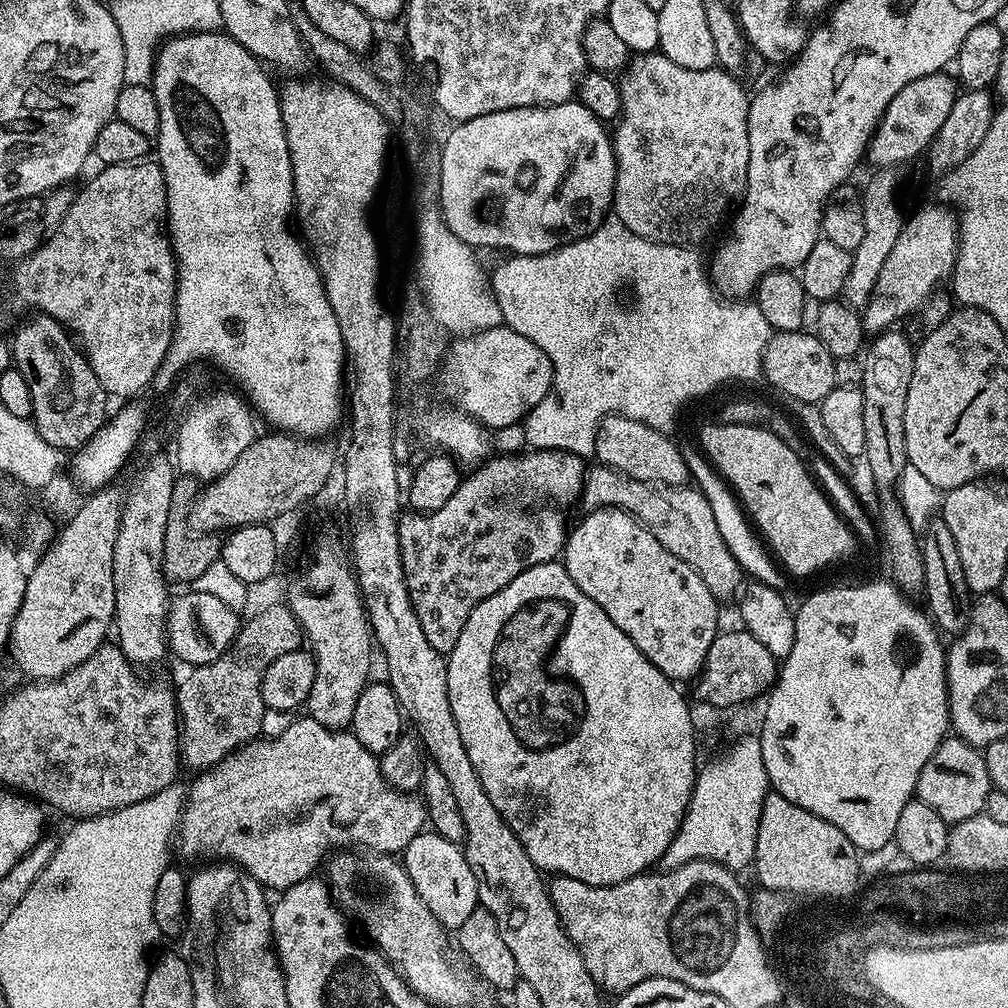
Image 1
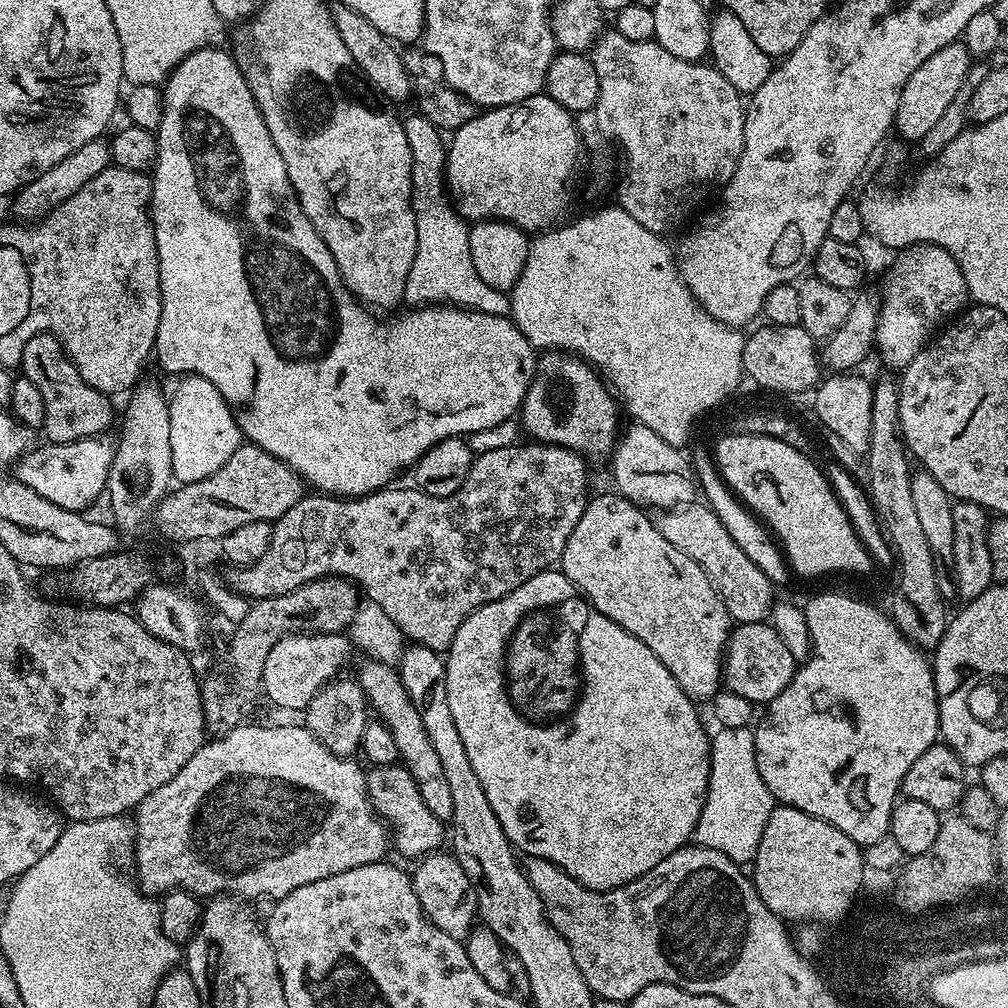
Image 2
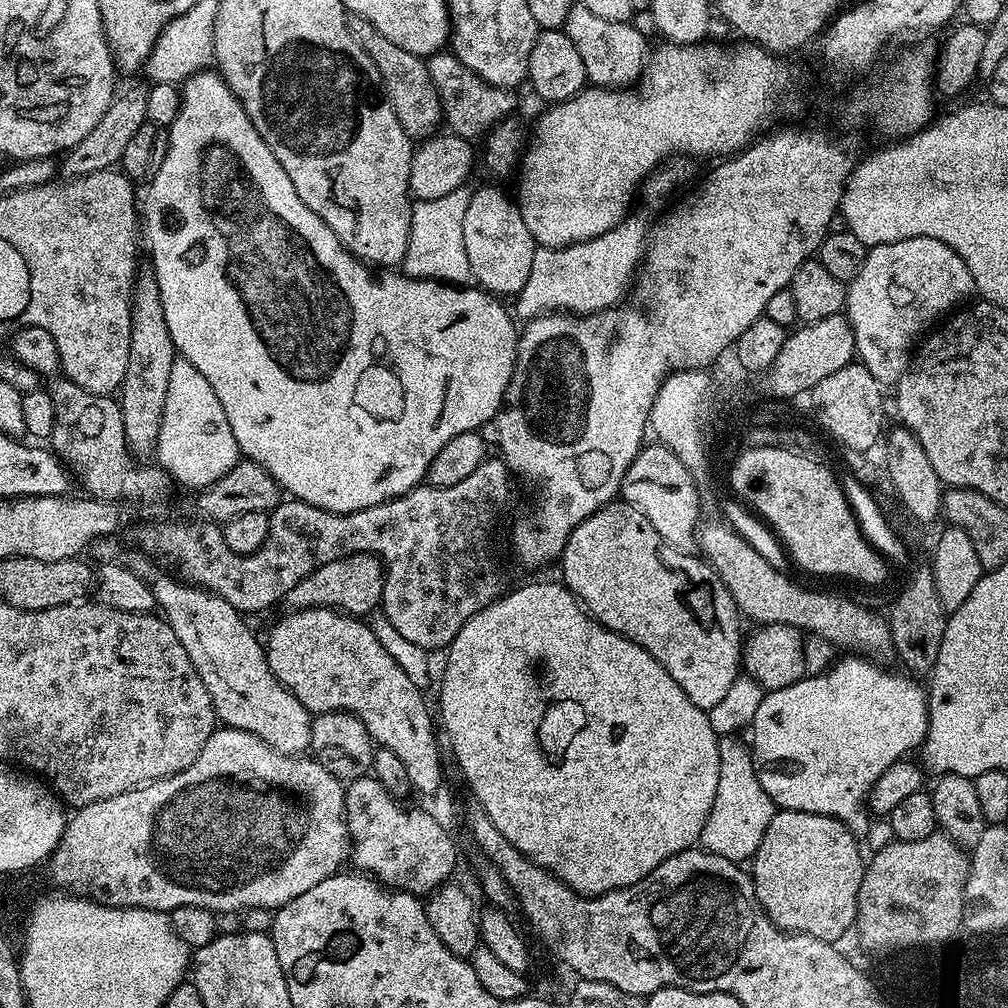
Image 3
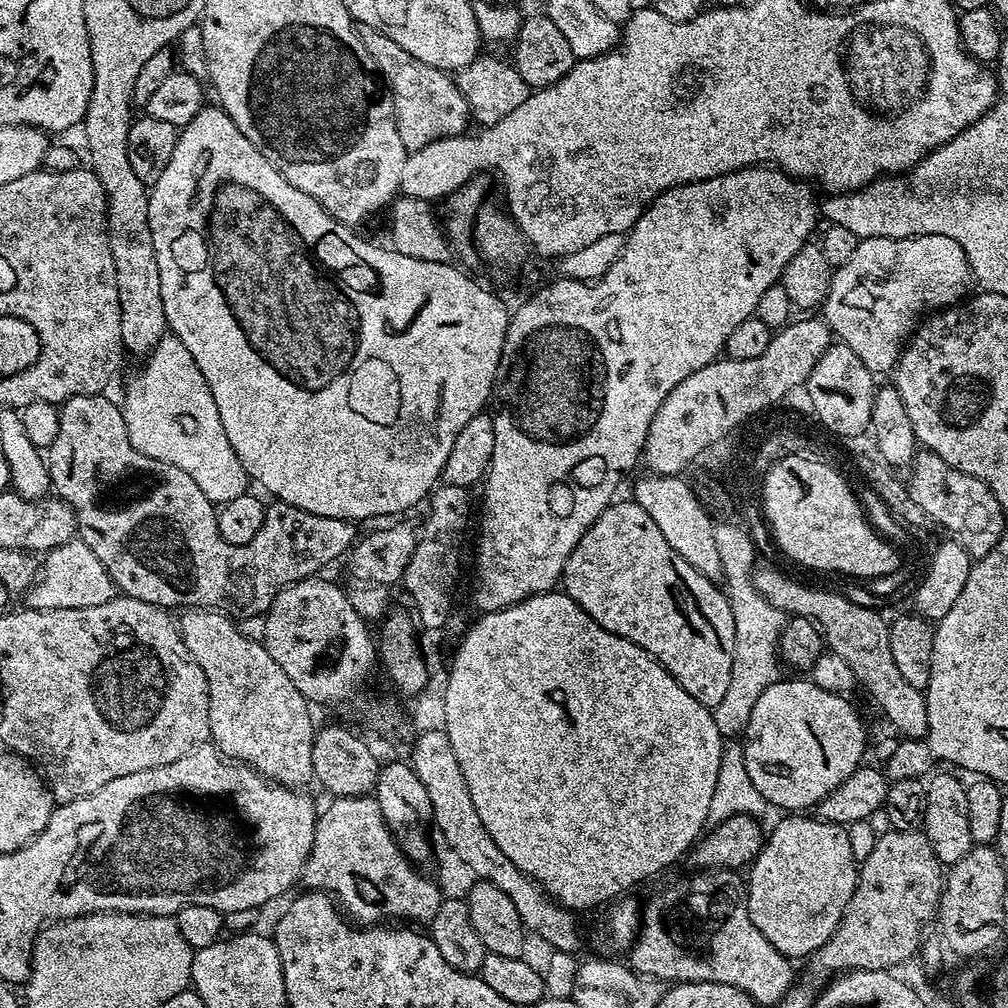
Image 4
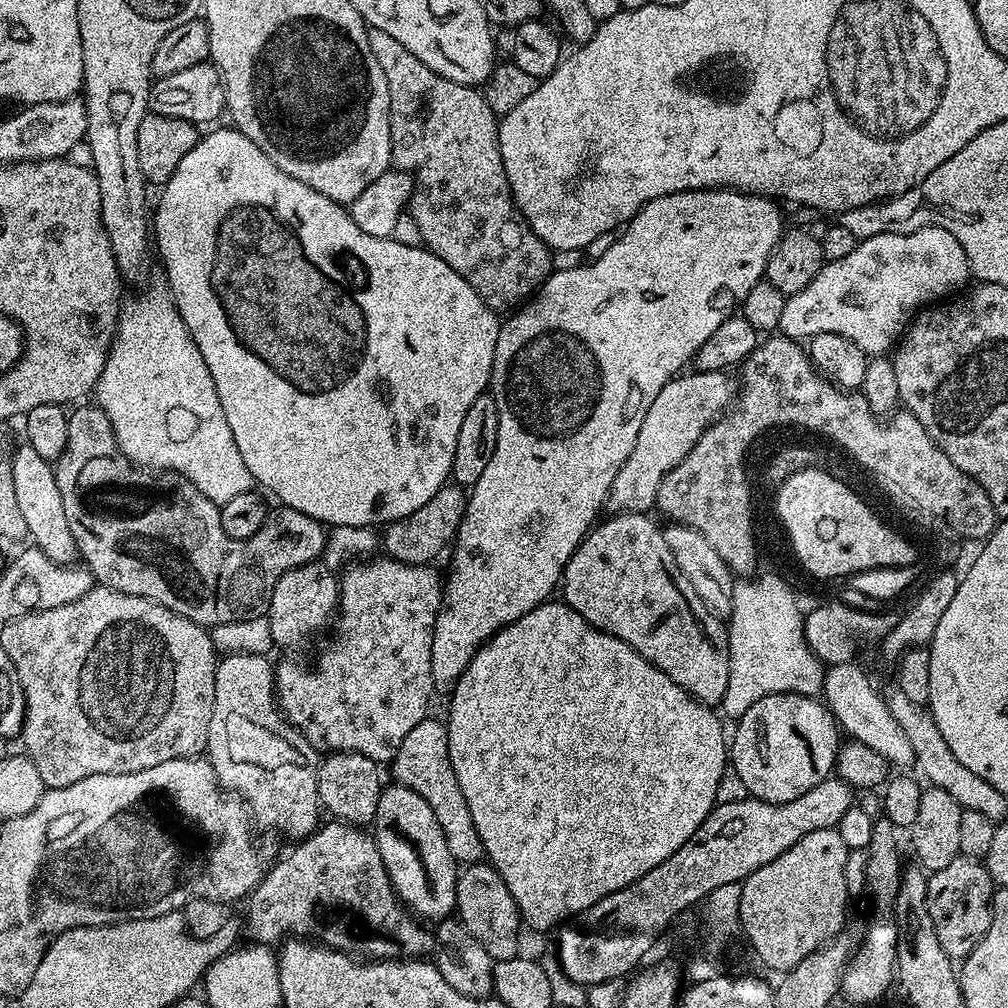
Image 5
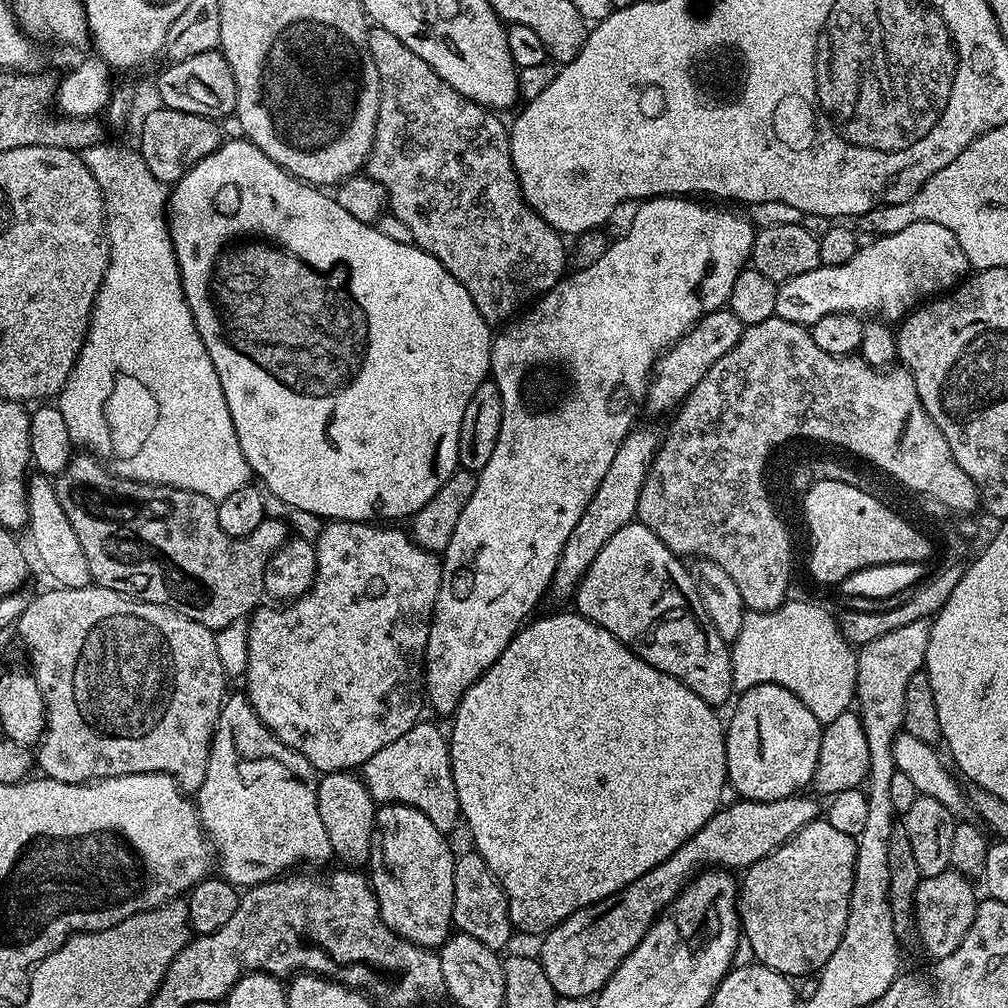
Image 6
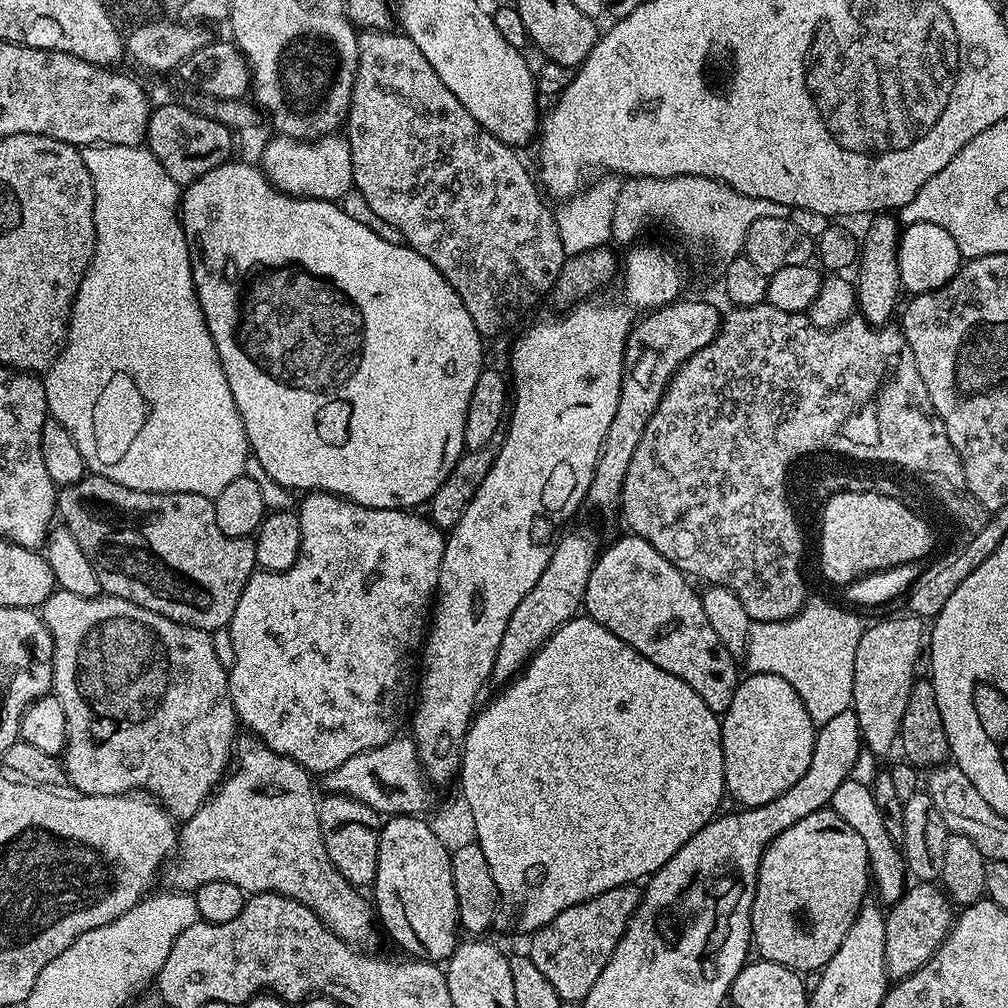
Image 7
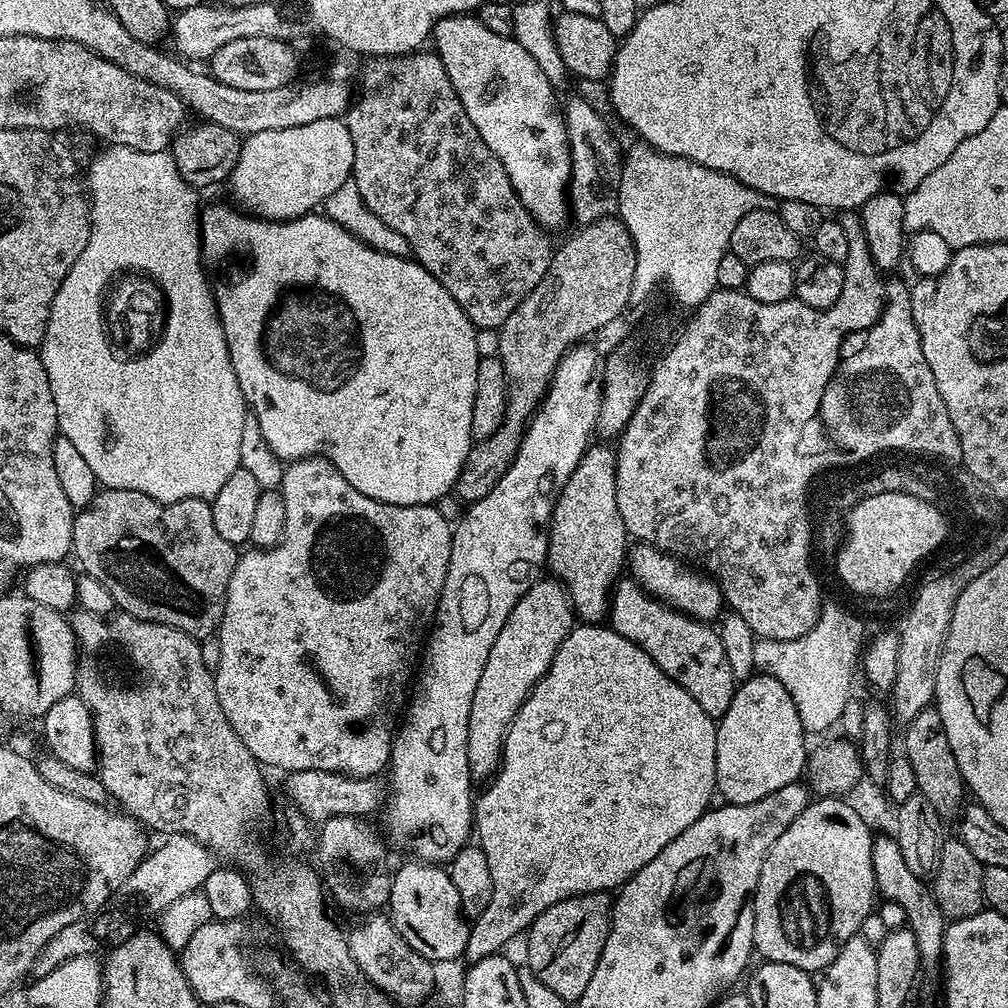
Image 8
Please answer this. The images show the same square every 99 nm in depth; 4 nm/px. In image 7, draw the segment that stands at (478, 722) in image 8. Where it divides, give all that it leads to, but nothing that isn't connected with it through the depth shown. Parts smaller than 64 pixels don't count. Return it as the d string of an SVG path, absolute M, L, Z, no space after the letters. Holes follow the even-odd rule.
M572 532L569 536L561 535L557 539L550 562L546 570L542 570L542 578L534 582L534 590L530 590L530 594L518 602L514 614L510 614L510 622L506 622L506 634L502 634L502 642L492 667L493 681L508 682L519 676L538 649L567 620L576 619L584 602L588 575L596 564L597 555L596 536L592 532Z

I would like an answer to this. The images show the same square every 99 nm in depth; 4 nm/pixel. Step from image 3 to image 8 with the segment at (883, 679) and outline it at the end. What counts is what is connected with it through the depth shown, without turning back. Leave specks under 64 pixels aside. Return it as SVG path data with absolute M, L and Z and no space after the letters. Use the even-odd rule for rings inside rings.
M753 674L737 687L730 710L719 717L716 725L716 791L730 804L749 804L782 790L782 786L797 783L805 775L809 745L804 745L806 733L795 709L794 699L786 686L765 674Z

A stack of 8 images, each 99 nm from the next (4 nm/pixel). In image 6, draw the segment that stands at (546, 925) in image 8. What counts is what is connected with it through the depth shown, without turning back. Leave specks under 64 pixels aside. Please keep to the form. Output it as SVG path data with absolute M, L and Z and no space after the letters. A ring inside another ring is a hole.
M797 794L787 796L774 802L758 802L757 800L737 799L735 803L717 810L681 848L674 850L666 862L654 866L642 878L634 878L630 886L586 906L582 910L574 910L570 918L558 922L558 926L551 928L549 932L543 933L538 951L538 959L542 970L546 970L546 978L550 978L550 986L554 986L557 997L582 998L583 996L595 997L596 993L603 988L606 981L618 970L618 966L628 955L642 942L642 938L647 934L649 926L657 915L680 895L680 889L684 887L686 881L701 866L719 866L724 870L747 870L754 862L766 858L778 846L785 844L791 836L798 834L802 826L806 826L810 821L817 819L822 812L819 799L811 800L808 794Z

